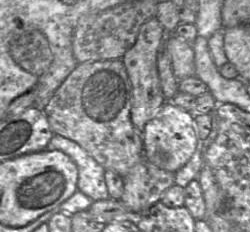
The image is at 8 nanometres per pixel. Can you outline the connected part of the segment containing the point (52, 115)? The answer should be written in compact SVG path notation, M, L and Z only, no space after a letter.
M121 59L102 60L102 61L90 61L80 63L76 68L68 75L64 82L58 87L49 102L43 108L43 112L47 117L49 125L54 134L59 134L66 138L69 138L79 145L81 145L105 170L110 169L122 177L125 177L130 170L140 161L144 156L143 145L143 133L139 132L134 126L131 120L131 106L132 106L132 87L125 69L125 66Z

